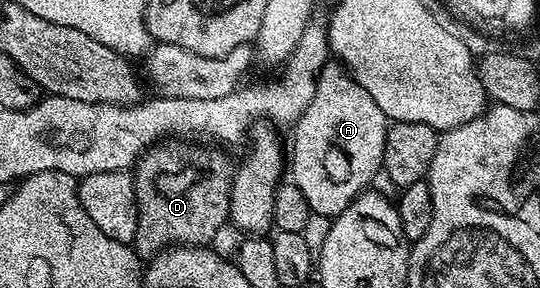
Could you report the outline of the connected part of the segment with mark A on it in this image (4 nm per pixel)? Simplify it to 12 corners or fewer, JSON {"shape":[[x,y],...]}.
{"shape":[[342,65],[293,127],[290,184],[334,219],[381,173],[389,119]]}

